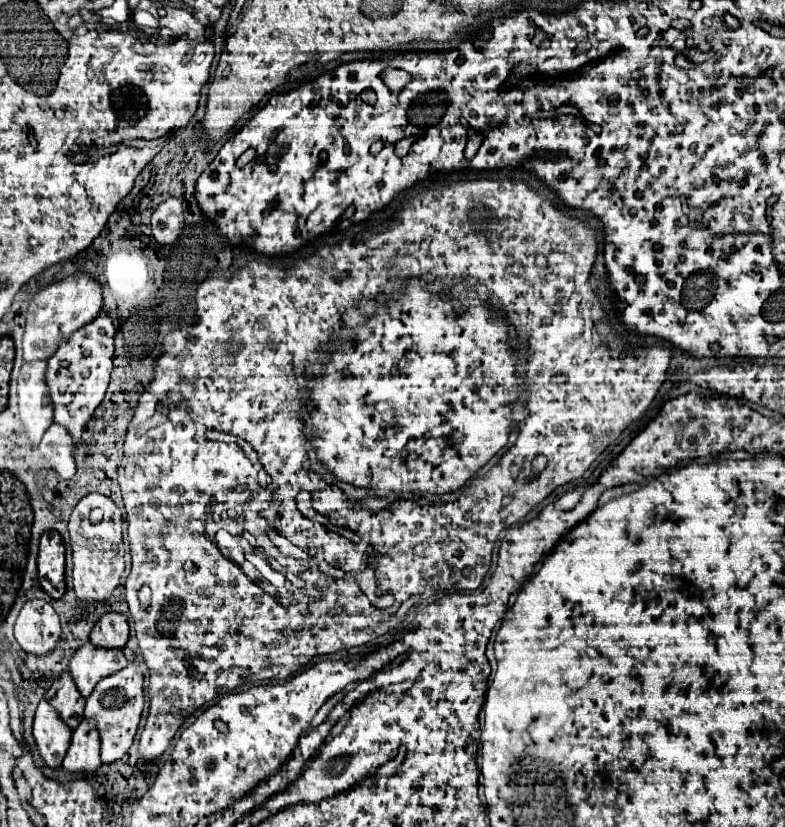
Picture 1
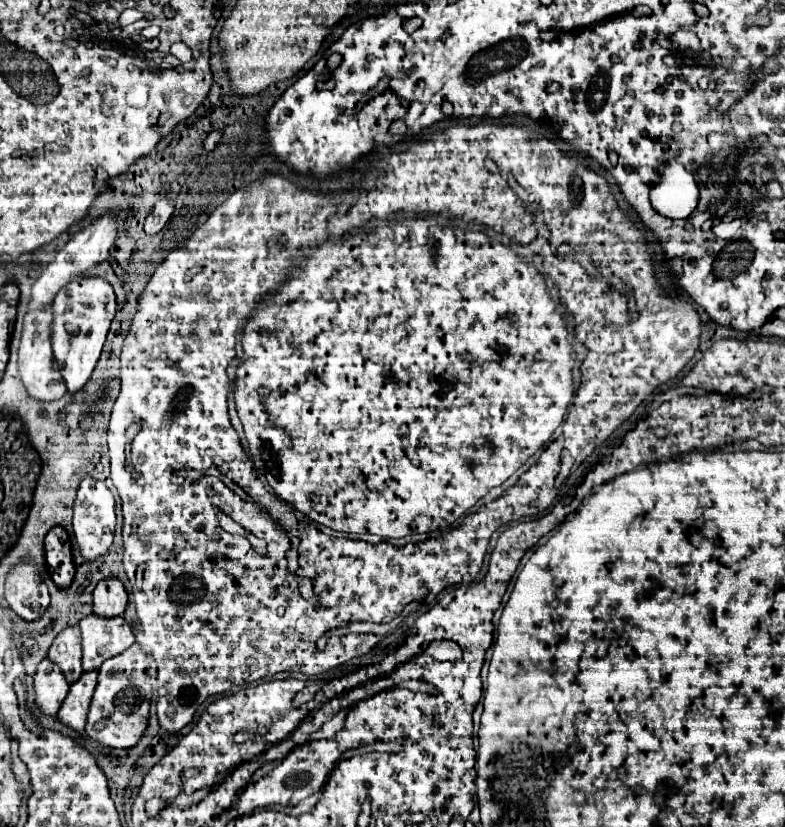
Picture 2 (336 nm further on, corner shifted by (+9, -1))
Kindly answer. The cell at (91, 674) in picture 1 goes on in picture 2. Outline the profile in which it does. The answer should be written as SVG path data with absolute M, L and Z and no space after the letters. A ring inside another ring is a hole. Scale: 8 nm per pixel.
M86 616L78 624L80 628L80 644L82 644L82 668L98 670L104 660L124 652L134 644L132 628L124 622L124 618L100 618Z

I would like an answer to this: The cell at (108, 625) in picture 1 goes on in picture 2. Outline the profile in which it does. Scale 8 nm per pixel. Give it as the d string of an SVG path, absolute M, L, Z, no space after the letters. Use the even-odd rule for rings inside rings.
M106 578L94 590L92 612L102 618L122 616L124 608L126 608L126 600L128 600L128 596L126 596L122 582L116 578Z

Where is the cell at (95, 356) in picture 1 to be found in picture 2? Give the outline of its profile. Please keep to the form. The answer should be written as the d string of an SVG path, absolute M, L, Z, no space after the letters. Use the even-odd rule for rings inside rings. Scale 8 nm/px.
M76 278L76 282L72 282L70 286L64 286L64 290L56 294L52 302L54 320L52 320L50 342L54 350L54 360L62 372L62 378L70 394L80 392L88 382L100 358L114 314L116 314L114 290L108 282L100 278Z

